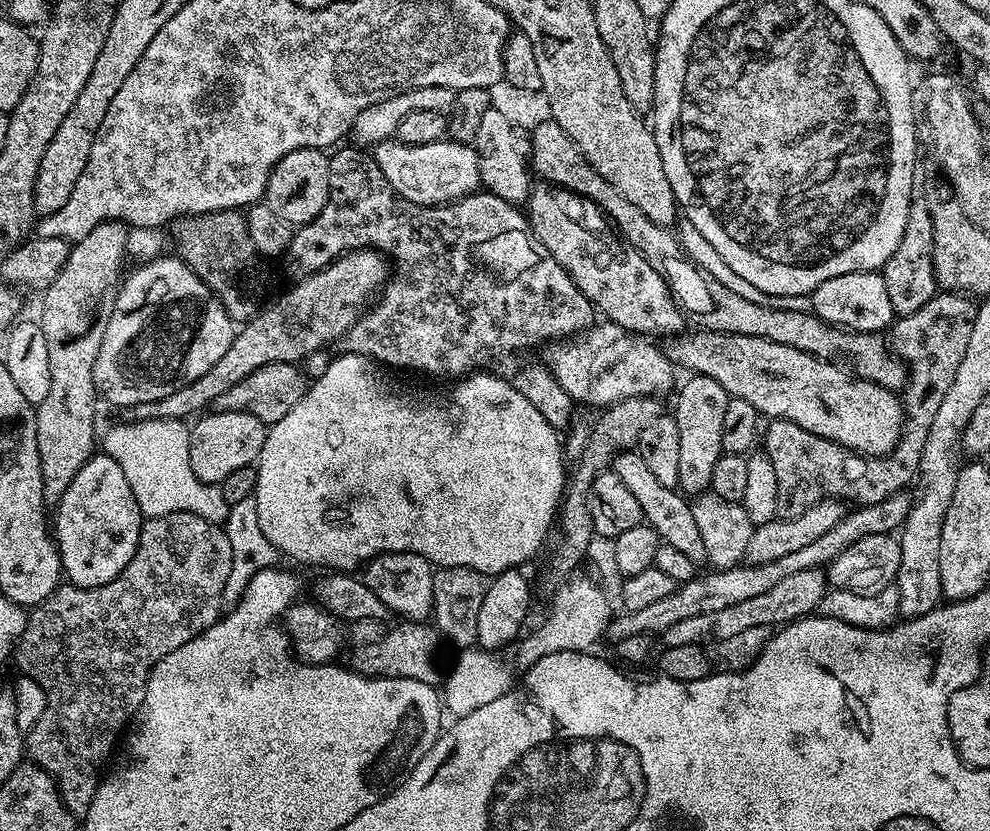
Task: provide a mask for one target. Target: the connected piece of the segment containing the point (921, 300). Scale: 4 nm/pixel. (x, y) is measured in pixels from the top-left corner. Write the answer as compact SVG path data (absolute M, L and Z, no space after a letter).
M922 198L913 199L906 214L906 230L902 230L902 242L884 263L882 275L886 282L886 294L890 294L890 306L897 317L922 310L938 291L934 274L934 222L930 218L930 206Z

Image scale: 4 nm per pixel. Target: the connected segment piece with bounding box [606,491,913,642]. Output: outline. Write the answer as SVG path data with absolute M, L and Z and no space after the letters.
M907 491L896 492L890 498L882 502L874 502L863 506L853 507L843 519L839 520L831 530L826 530L822 538L810 542L810 546L802 546L802 550L794 550L774 562L762 562L761 564L741 563L734 568L723 570L708 570L708 573L698 574L690 582L679 585L675 592L666 598L654 602L654 606L646 606L637 612L627 610L613 615L608 621L607 639L618 642L622 638L642 636L656 632L662 634L674 622L682 622L682 618L695 618L698 614L710 614L714 610L726 610L726 606L738 606L738 602L746 602L746 598L754 598L757 594L764 594L766 590L776 586L790 574L798 574L801 570L811 568L823 569L837 557L842 550L849 548L862 538L874 534L892 534L903 525L904 519L912 508L913 497Z

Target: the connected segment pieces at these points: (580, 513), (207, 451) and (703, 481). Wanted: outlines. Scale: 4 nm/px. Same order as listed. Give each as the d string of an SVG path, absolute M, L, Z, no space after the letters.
M639 396L638 398L628 398L617 404L609 404L603 409L604 412L593 423L590 428L588 444L584 447L584 452L575 461L576 469L571 469L567 477L563 499L559 505L558 528L560 526L560 545L552 552L552 557L548 560L548 573L544 576L544 584L549 590L555 590L577 571L580 559L584 556L584 551L591 546L592 540L596 536L594 530L594 520L590 518L590 506L588 505L588 495L592 489L594 478L605 471L611 465L616 453L625 450L635 449L636 443L640 440L642 430L654 418L662 415L660 408L661 401L655 396Z
M212 410L201 415L196 422L196 425L194 423L191 425L188 434L190 470L194 470L194 474L202 483L218 486L228 475L234 474L234 470L242 470L259 461L266 425L258 418L254 418L254 414Z
M695 374L675 393L674 415L678 426L678 488L681 493L704 494L710 488L710 474L714 474L714 462L722 454L722 421L730 399L728 392L714 378Z

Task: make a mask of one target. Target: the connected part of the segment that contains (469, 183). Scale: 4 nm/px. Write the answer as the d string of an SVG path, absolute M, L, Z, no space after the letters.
M391 139L375 145L372 157L388 185L416 207L440 207L479 191L479 160L473 145L442 139L426 146L410 147Z

